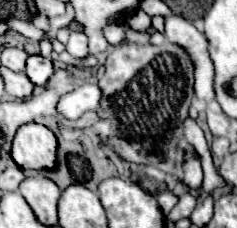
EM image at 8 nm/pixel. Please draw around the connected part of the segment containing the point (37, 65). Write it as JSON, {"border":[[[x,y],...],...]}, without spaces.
{"border":[[[28,56],[28,60],[26,60],[26,76],[30,78],[32,84],[44,86],[52,74],[54,74],[54,66],[52,66],[50,58]]]}

